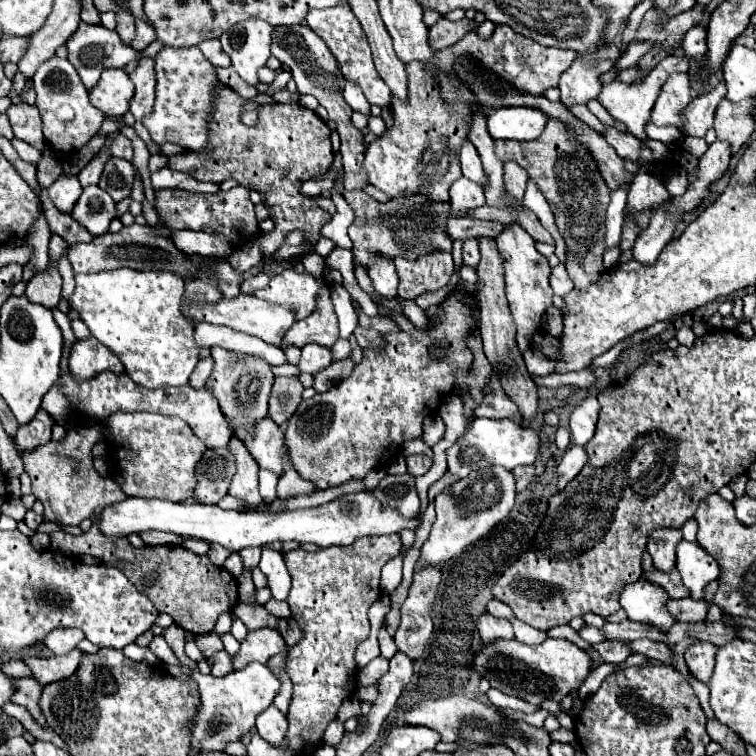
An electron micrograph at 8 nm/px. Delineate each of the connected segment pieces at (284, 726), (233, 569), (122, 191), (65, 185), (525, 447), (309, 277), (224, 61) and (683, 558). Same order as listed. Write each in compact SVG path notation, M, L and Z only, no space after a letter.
M270 705L266 711L262 711L256 719L256 731L274 745L282 745L284 743L284 735L288 731L288 721L286 715L276 707Z
M233 552L225 561L223 568L226 569L234 578L238 578L243 570L242 559L237 552Z
M108 159L102 179L98 183L100 189L104 189L106 193L110 193L110 197L118 203L126 197L130 197L130 189L132 189L132 181L134 181L134 167L130 161L126 159Z
M62 175L54 185L48 187L48 195L54 203L54 207L60 211L60 213L70 213L74 203L78 201L82 193L82 187L78 183L78 177L70 177L70 175Z
M474 419L470 429L446 451L448 473L456 479L468 477L468 473L486 469L490 465L502 465L508 471L520 465L532 465L538 453L538 433L532 427L522 427L518 423L510 423L510 419L492 421L492 419Z
M284 269L280 275L276 275L266 287L254 291L258 299L274 301L274 303L286 303L294 307L296 321L306 319L316 309L316 297L320 287L326 287L326 279L318 279L308 271L296 271L296 269Z
M214 39L214 41L204 41L204 43L200 43L198 47L200 47L200 51L204 53L204 57L206 57L214 67L230 67L230 57L222 51L218 39Z
M682 539L676 547L676 569L694 599L702 599L704 587L720 573L718 563L714 563L714 559L710 559L698 543L690 543L686 539Z

